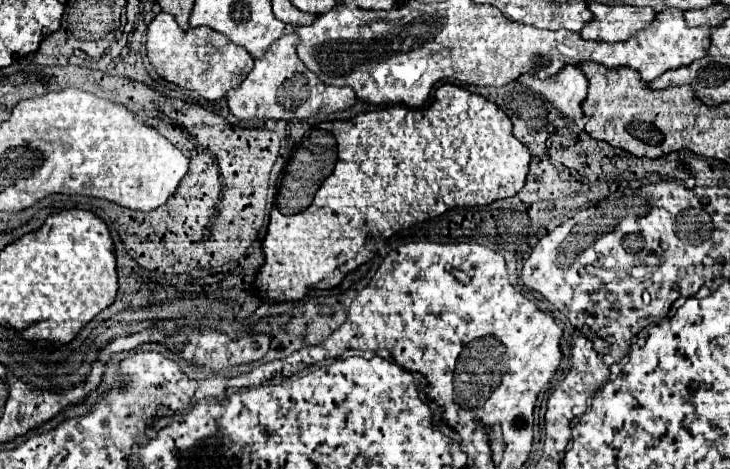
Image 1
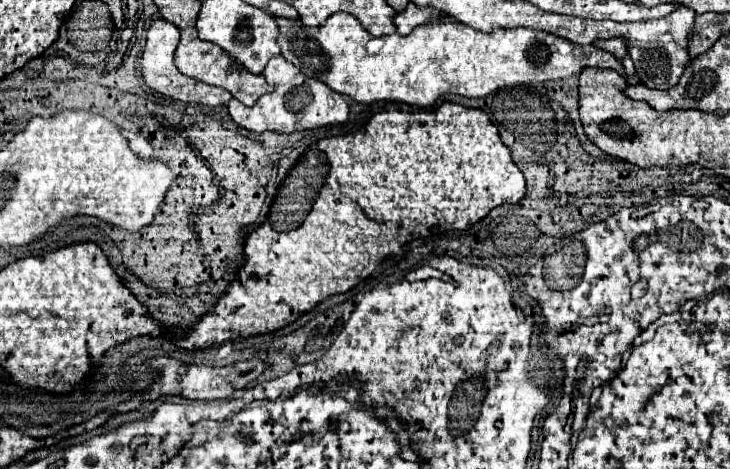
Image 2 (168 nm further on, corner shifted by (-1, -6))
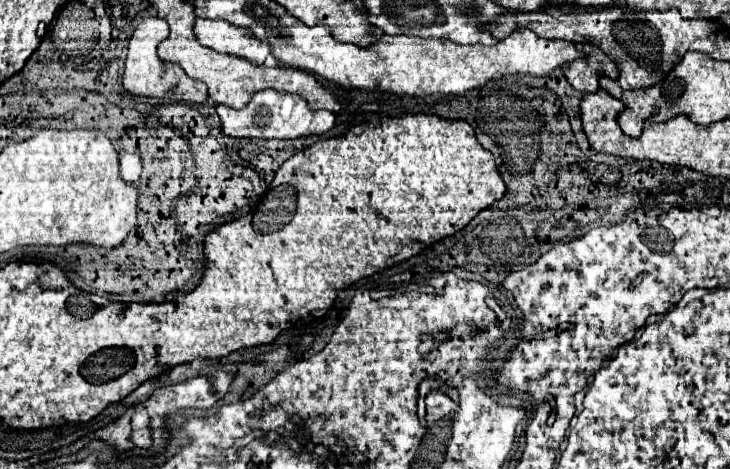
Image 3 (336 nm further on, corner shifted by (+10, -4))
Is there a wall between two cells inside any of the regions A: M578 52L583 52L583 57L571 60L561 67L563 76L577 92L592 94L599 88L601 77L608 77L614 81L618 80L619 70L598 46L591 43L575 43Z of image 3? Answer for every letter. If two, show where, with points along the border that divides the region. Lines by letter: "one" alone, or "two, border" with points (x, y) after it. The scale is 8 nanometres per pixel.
A: one

